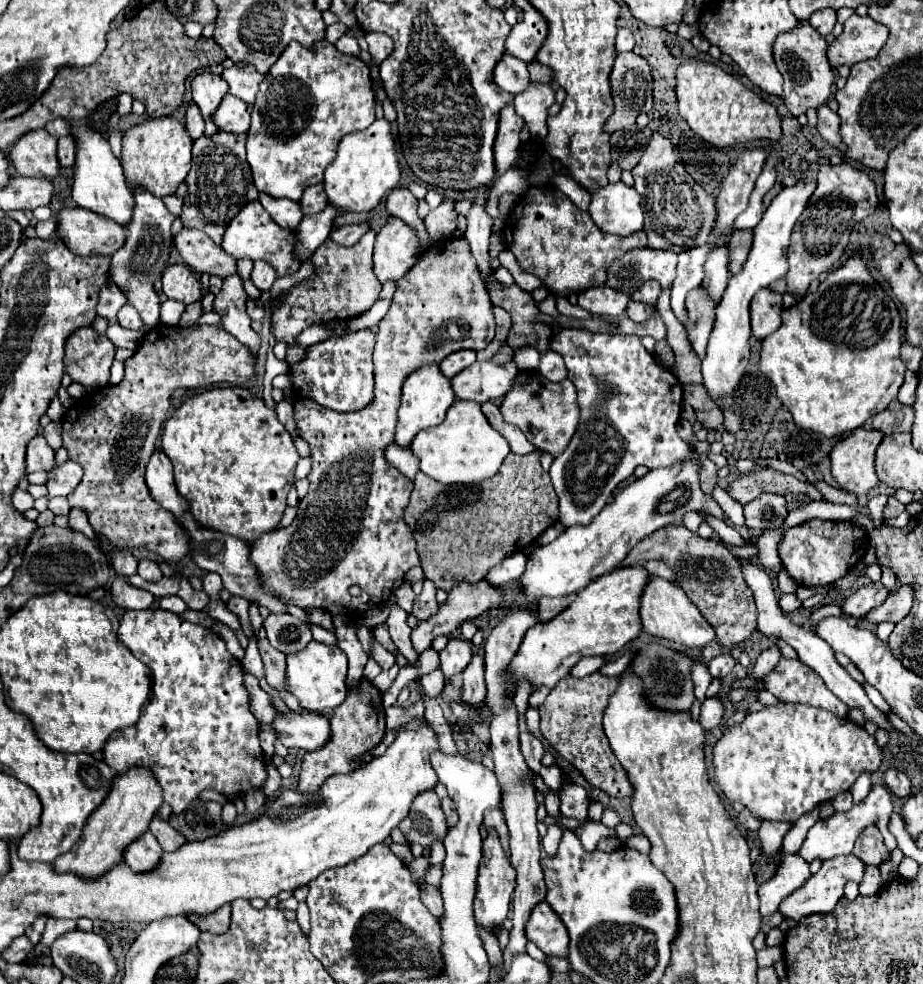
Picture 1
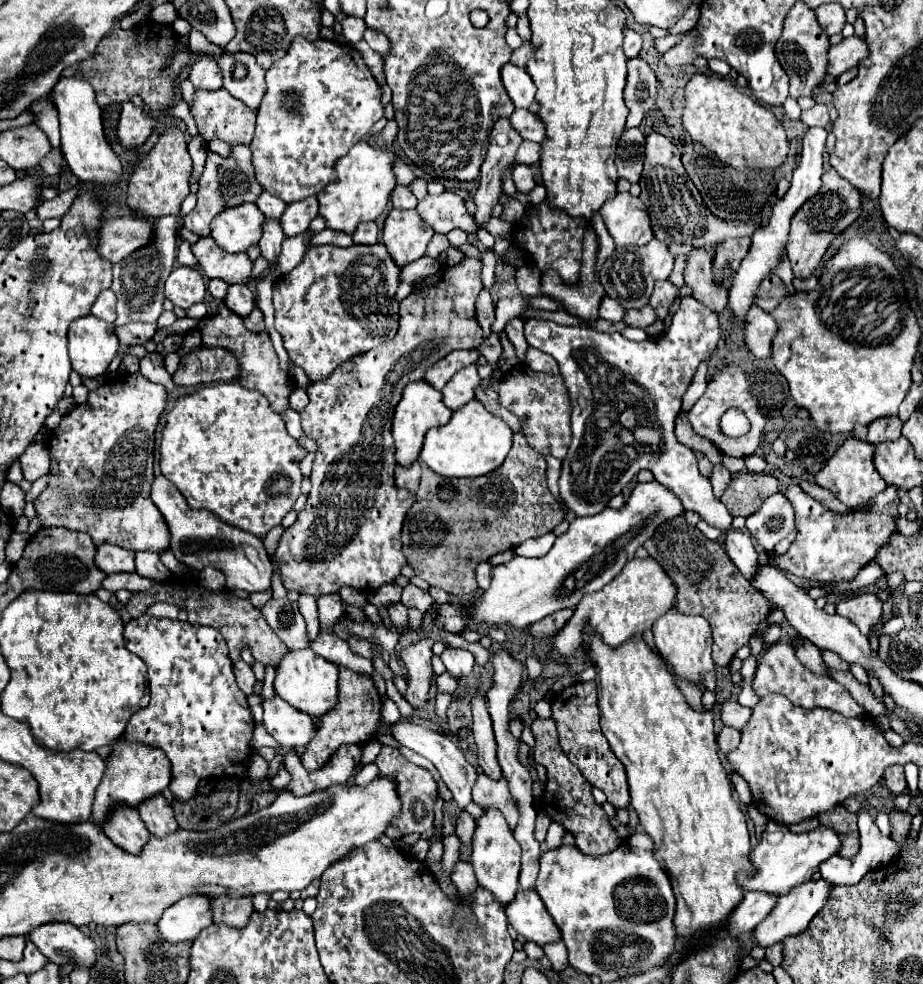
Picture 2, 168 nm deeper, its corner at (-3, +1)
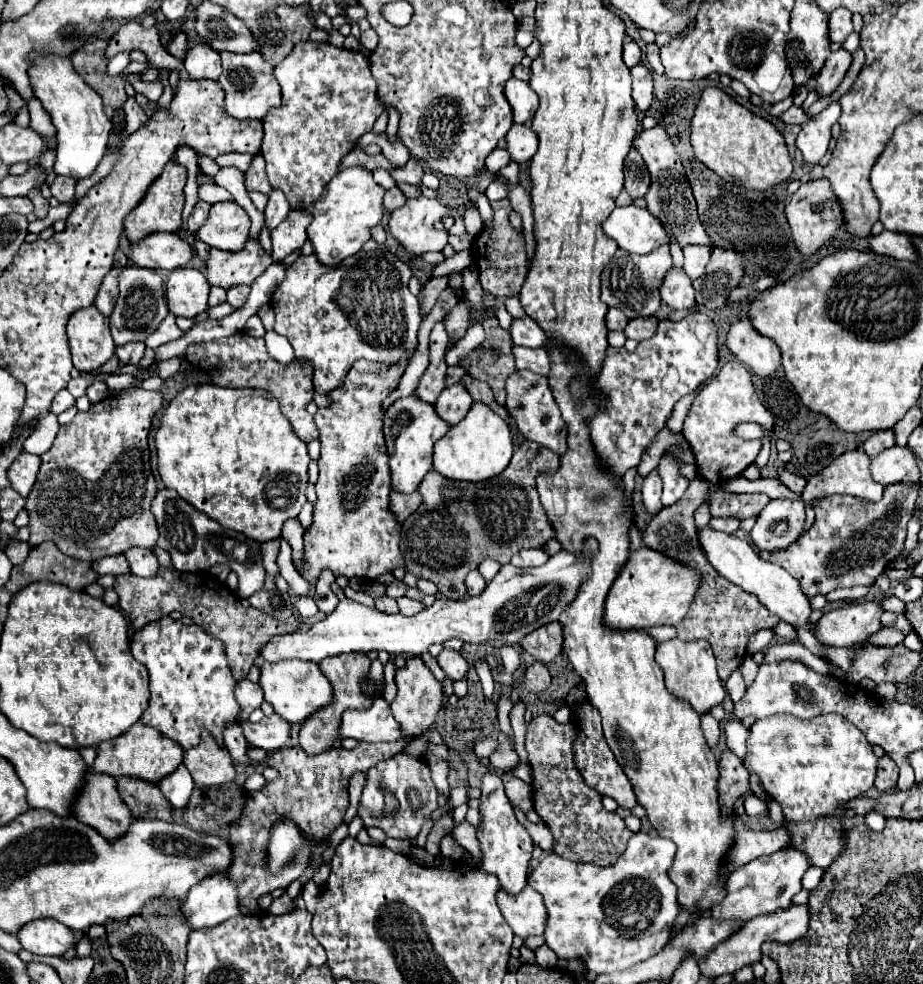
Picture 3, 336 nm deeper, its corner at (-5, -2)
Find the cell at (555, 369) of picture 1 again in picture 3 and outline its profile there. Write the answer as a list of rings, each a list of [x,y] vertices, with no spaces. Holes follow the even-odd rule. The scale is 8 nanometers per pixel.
[[[514,346],[512,354],[514,354],[518,370],[532,370],[534,374],[548,376],[550,358],[548,358],[548,354],[546,354],[544,348],[532,350],[532,348],[524,348],[524,346]]]

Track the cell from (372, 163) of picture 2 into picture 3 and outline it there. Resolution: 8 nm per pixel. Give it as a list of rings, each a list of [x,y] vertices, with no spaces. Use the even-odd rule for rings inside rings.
[[[352,166],[340,170],[338,176],[330,180],[330,184],[326,186],[326,196],[322,194],[310,206],[312,222],[306,228],[308,240],[320,264],[336,266],[342,260],[362,250],[364,242],[370,240],[370,228],[382,220],[382,212],[384,212],[382,196],[384,196],[384,188],[380,188],[372,180],[372,172],[366,170],[364,166]]]

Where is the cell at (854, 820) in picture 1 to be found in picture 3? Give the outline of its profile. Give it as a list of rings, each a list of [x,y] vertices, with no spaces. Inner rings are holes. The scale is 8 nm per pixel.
[[[778,850],[770,856],[760,856],[750,864],[736,868],[726,880],[726,896],[720,904],[710,908],[714,920],[730,920],[730,922],[748,922],[756,916],[774,914],[778,910],[790,908],[790,900],[796,892],[802,890],[800,878],[808,870],[808,858],[804,852],[798,850]]]

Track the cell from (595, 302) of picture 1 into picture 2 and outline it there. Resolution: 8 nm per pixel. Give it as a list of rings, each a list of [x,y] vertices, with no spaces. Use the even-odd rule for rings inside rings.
[[[608,295],[602,297],[598,313],[600,313],[602,319],[608,319],[608,321],[622,321],[622,317],[624,317],[624,309],[622,309],[622,305],[620,305],[616,299],[608,297]]]

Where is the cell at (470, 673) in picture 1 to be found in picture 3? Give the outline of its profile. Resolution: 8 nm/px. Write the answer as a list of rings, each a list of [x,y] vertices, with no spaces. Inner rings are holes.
[[[488,772],[484,776],[484,780],[482,780],[480,814],[482,814],[482,822],[478,826],[478,840],[480,840],[482,854],[484,854],[482,868],[486,872],[494,874],[500,880],[500,886],[508,894],[518,894],[526,886],[528,862],[532,858],[534,842],[532,842],[528,830],[516,820],[512,804],[510,804],[510,800],[504,794],[504,784],[494,772]]]

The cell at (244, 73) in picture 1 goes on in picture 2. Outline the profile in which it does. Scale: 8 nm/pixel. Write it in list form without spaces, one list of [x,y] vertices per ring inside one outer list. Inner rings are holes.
[[[238,53],[222,55],[216,61],[222,69],[224,87],[230,91],[230,95],[244,101],[250,109],[258,109],[262,95],[266,91],[266,71],[256,63],[256,59],[248,53]]]

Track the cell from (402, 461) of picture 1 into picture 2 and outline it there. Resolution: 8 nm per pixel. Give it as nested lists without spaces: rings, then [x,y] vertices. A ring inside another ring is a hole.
[[[418,461],[412,463],[410,467],[396,465],[396,485],[414,493],[418,489],[418,483],[420,483],[420,473],[422,473],[422,465]]]

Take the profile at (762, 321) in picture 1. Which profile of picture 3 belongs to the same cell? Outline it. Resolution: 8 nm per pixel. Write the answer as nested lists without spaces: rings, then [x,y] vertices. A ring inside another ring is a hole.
[[[746,318],[736,320],[730,326],[726,346],[742,364],[746,364],[746,368],[750,368],[760,378],[768,378],[780,368],[778,346],[770,338],[758,336]]]

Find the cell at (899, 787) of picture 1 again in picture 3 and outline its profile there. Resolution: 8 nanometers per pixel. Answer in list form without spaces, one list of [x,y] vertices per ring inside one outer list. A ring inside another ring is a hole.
[[[882,756],[878,760],[878,772],[876,772],[874,786],[880,792],[894,792],[896,790],[896,780],[898,780],[898,766],[888,756]]]

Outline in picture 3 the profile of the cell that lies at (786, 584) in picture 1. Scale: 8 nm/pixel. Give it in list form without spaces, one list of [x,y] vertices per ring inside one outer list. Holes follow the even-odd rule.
[[[852,450],[852,452],[844,452],[842,456],[838,456],[830,466],[826,466],[820,474],[812,476],[802,492],[802,502],[806,506],[806,520],[804,525],[804,532],[809,530],[814,523],[814,510],[812,510],[812,504],[824,496],[832,496],[832,494],[848,494],[848,496],[854,496],[854,498],[860,498],[860,500],[880,500],[882,498],[882,490],[884,486],[874,482],[872,476],[870,476],[870,458],[860,452],[860,450]]]

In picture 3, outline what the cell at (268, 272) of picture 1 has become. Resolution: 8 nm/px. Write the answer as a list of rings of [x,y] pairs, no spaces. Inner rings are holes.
[[[272,188],[272,192],[268,194],[268,198],[270,200],[268,200],[266,210],[264,210],[266,224],[268,224],[268,228],[276,228],[286,218],[286,214],[292,210],[292,206],[288,204],[284,192],[276,190],[276,188]]]

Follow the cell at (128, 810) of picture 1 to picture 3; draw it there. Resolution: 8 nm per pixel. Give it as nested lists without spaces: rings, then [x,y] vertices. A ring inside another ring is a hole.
[[[138,722],[122,736],[98,744],[98,756],[92,766],[92,772],[108,774],[114,778],[116,776],[132,776],[132,778],[140,778],[146,782],[158,782],[162,776],[172,774],[182,764],[182,760],[184,760],[184,748],[178,742],[162,736],[152,726]]]

